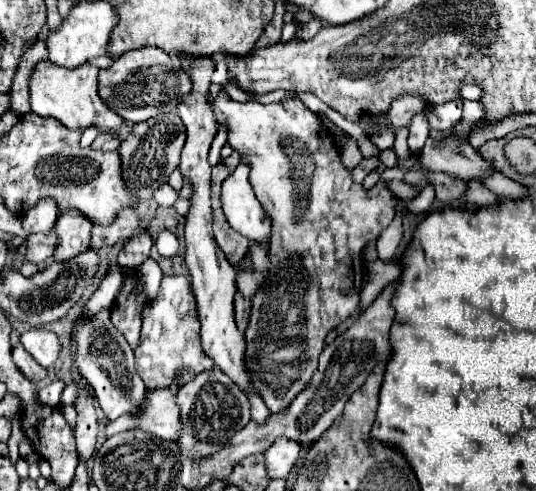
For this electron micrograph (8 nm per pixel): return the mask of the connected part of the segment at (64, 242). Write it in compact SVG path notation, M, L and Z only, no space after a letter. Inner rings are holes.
M68 210L66 214L58 216L58 222L54 226L56 238L58 238L58 244L52 256L54 262L66 262L78 256L80 252L86 252L90 242L90 228L92 228L92 222L74 210Z

